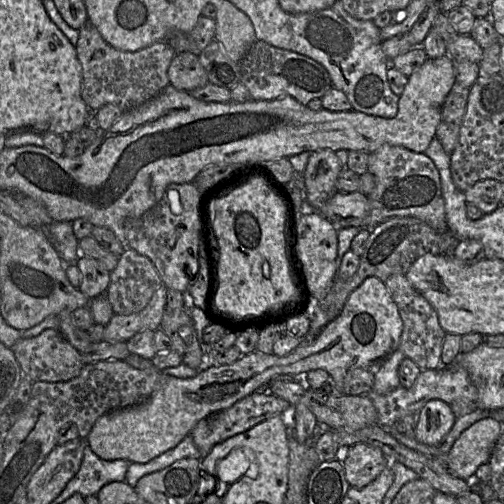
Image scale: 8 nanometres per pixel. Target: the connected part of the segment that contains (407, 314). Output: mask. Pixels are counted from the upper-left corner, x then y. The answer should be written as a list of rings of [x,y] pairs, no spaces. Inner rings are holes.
[[[393,274],[385,281],[390,295],[397,304],[403,322],[399,350],[410,358],[421,370],[433,370],[442,365],[441,354],[445,330],[441,327],[438,315],[433,306],[408,281],[404,274]]]

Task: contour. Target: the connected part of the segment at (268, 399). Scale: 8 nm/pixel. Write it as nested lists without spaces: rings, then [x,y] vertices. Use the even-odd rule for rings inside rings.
[[[267,389],[257,390],[238,400],[229,408],[217,411],[201,419],[191,430],[190,435],[201,456],[205,456],[214,445],[242,433],[270,417],[281,415],[290,406],[291,404],[288,401],[268,392]]]

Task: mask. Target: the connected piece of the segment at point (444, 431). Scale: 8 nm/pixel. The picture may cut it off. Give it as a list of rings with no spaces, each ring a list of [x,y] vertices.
[[[439,399],[428,401],[419,411],[415,438],[420,443],[436,446],[450,432],[455,421],[449,404]]]

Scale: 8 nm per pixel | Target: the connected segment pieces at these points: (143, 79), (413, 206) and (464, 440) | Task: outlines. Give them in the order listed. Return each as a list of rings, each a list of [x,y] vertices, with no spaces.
[[[89,19],[79,29],[75,46],[82,67],[81,97],[91,111],[97,111],[106,104],[114,104],[126,111],[155,97],[169,84],[167,71],[176,55],[166,41],[155,42],[135,52],[120,51],[103,39]]]
[[[384,144],[369,153],[368,172],[375,177],[375,187],[367,195],[370,204],[365,227],[373,228],[392,217],[415,217],[439,233],[449,230],[442,195],[440,173],[425,153],[416,153],[402,146]]]
[[[483,418],[461,433],[448,452],[449,472],[471,481],[478,467],[488,463],[491,452],[503,431],[503,424],[494,418]]]

